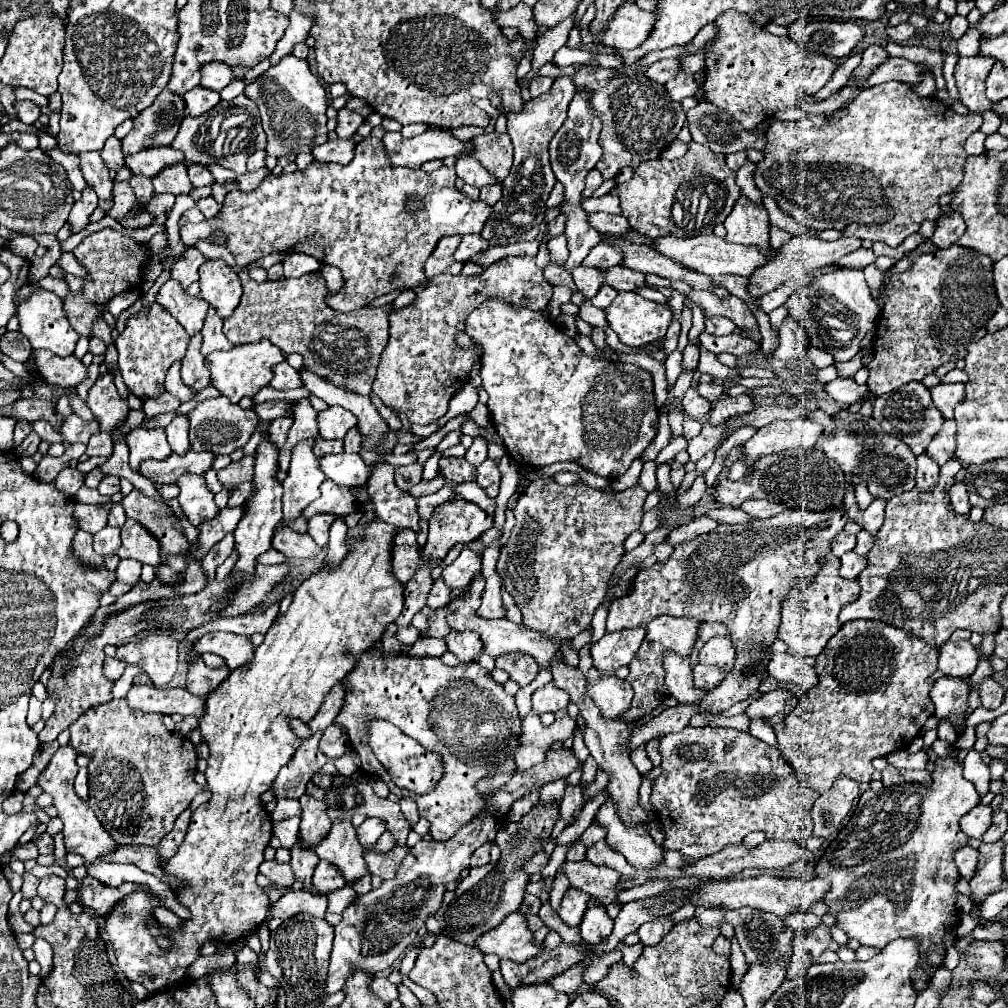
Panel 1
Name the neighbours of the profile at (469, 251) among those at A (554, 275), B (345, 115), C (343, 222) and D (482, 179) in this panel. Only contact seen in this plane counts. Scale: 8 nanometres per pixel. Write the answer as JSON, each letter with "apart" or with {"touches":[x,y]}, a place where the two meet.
{"A":"apart","B":"apart","C":{"touches":[469,233]},"D":"apart"}

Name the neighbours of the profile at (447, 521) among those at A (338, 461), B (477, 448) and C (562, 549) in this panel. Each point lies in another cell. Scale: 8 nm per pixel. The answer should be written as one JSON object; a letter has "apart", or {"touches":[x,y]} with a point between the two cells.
{"A":"apart","B":"apart","C":"apart"}

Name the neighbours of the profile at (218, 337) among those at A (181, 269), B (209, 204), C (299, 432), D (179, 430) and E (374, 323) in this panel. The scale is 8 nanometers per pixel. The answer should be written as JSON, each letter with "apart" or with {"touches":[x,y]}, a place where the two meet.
{"A":"apart","B":"apart","C":"apart","D":"apart","E":{"touches":[224,334]}}

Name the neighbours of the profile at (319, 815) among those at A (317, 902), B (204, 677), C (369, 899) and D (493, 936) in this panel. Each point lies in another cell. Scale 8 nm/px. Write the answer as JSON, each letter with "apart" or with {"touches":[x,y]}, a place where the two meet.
{"A":"apart","B":"apart","C":"apart","D":"apart"}

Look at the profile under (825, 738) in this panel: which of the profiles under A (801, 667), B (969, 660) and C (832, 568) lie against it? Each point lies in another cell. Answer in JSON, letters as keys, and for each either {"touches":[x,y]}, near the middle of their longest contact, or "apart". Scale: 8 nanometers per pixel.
{"A":{"touches":[816,681]},"B":{"touches":[936,658]},"C":{"touches":[827,642]}}

